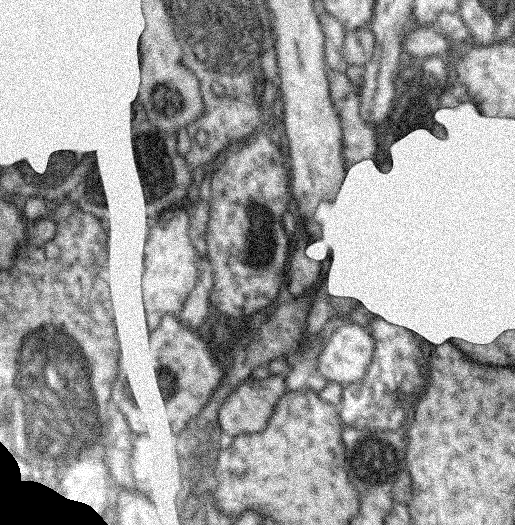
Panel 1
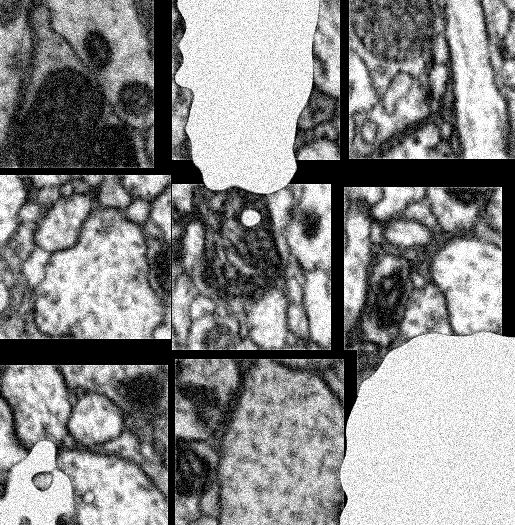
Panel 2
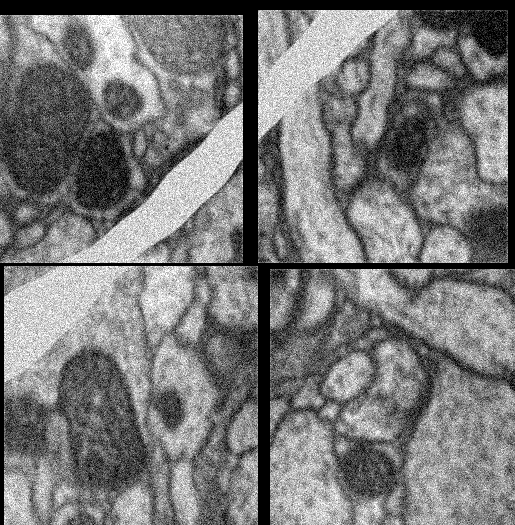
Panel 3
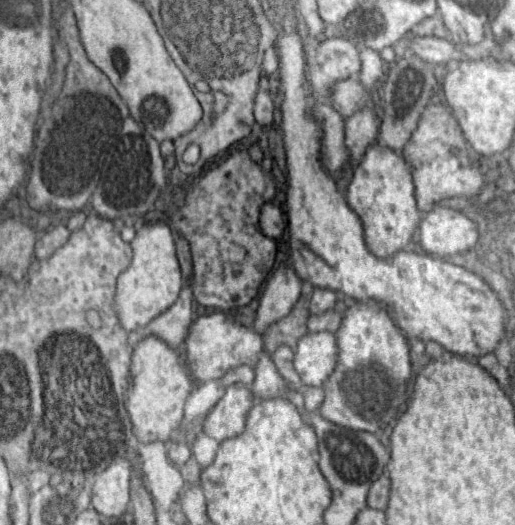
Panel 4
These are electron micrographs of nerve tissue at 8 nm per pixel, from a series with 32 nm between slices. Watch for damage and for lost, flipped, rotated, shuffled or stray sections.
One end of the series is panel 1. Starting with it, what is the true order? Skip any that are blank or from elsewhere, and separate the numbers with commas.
1, 3, 2, 4

